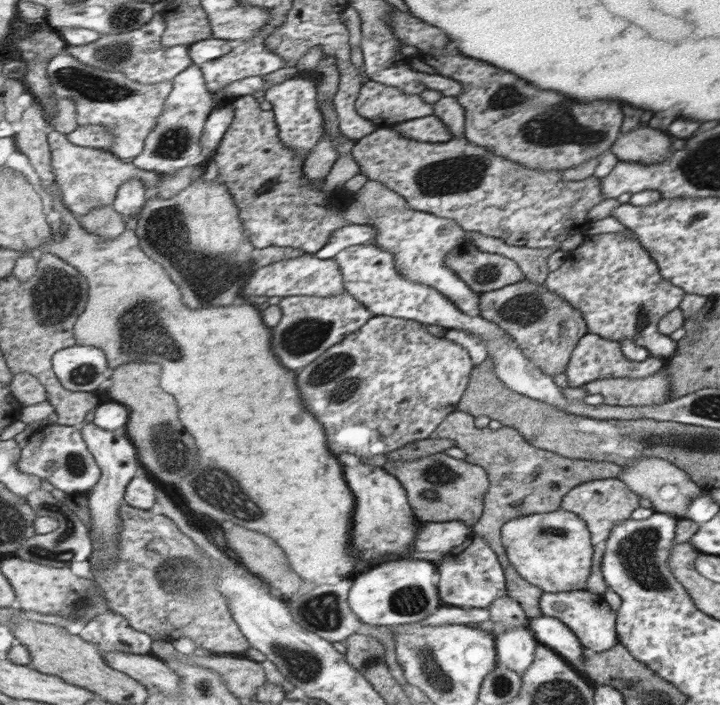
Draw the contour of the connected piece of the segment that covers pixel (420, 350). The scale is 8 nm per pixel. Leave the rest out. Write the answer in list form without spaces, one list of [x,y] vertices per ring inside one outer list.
[[[373,315],[360,330],[314,359],[310,368],[304,368],[298,374],[298,384],[302,384],[306,408],[310,408],[310,412],[326,424],[326,432],[330,432],[330,448],[334,448],[334,456],[355,454],[363,458],[387,455],[407,444],[428,439],[456,410],[456,404],[469,384],[472,361],[462,345],[446,336],[434,336],[416,320]]]

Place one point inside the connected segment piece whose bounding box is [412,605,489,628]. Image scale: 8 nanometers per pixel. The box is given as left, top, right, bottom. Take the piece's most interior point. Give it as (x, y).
(445, 615)

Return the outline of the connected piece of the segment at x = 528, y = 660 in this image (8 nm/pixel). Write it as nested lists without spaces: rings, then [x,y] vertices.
[[[526,626],[509,629],[496,636],[496,639],[498,663],[522,676],[532,664],[535,649],[539,646],[534,634]]]

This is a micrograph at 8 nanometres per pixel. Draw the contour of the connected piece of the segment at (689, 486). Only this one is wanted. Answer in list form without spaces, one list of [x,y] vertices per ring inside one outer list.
[[[638,458],[632,464],[622,465],[624,471],[619,477],[630,490],[639,497],[648,498],[652,502],[653,510],[656,513],[670,514],[684,521],[684,516],[689,504],[702,496],[702,488],[698,487],[688,474],[673,463],[660,458]]]

